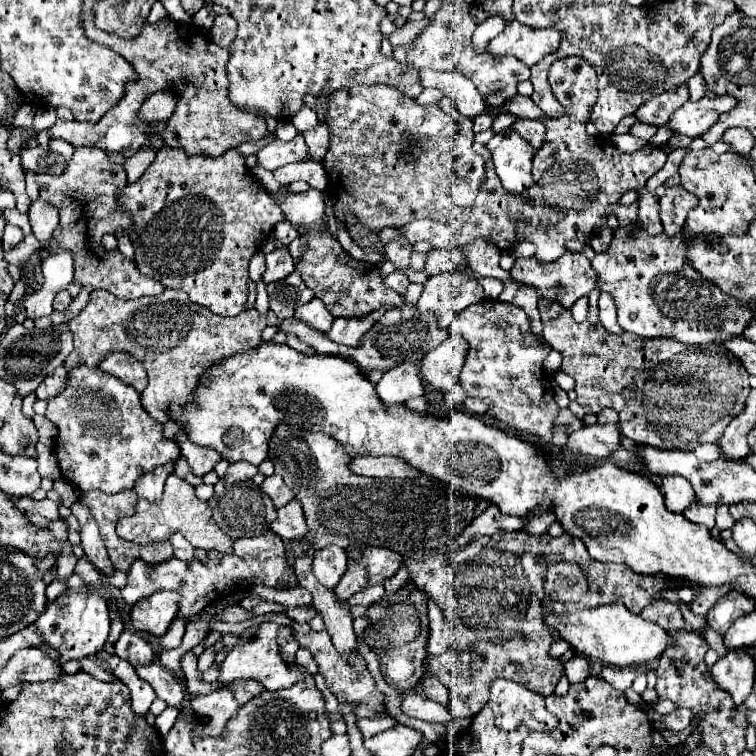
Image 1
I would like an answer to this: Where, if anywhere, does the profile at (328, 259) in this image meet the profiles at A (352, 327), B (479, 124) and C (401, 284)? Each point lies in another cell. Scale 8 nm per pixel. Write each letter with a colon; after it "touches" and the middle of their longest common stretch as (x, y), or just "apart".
A: touches (363, 316)
B: apart
C: touches (391, 288)

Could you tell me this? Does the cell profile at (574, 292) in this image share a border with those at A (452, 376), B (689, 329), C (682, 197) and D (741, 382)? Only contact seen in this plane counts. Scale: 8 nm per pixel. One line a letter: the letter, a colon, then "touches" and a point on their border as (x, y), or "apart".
A: apart
B: touches (595, 271)
C: apart
D: touches (556, 302)

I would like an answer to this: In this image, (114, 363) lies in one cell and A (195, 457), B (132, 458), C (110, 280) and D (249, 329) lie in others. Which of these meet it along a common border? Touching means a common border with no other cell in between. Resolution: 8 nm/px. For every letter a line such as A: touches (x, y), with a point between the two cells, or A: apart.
A: apart
B: touches (119, 379)
C: apart
D: touches (136, 358)

